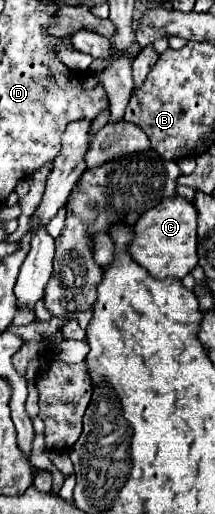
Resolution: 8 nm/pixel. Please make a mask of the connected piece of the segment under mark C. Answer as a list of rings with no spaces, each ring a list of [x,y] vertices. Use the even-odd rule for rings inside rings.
[[[173,196],[169,200],[163,200],[163,204],[147,210],[137,222],[135,222],[135,236],[127,246],[127,252],[131,258],[141,264],[153,278],[183,278],[197,266],[197,216],[195,206],[181,198]]]

